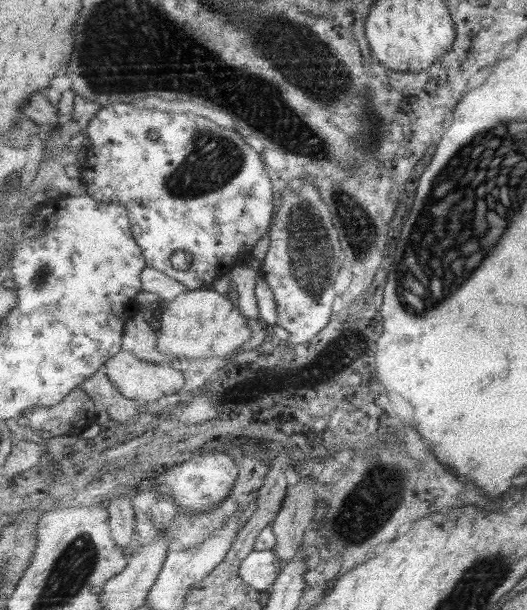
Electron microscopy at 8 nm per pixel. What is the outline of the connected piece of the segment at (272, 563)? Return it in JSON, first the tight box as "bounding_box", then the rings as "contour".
{"bounding_box":[240,550,284,592],"contour":[[[275,550],[254,551],[242,563],[240,576],[258,591],[270,592],[284,568]]]}

